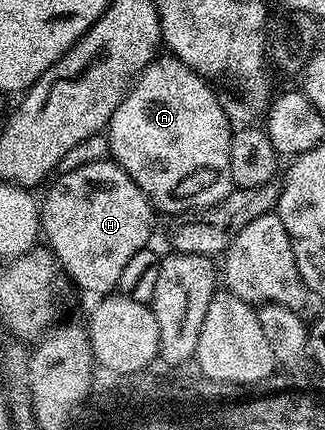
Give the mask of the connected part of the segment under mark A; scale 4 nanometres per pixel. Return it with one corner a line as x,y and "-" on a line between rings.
161,55
141,70
108,123
106,135
111,159
134,178
161,213
179,214
209,208
211,204
222,202
234,187
230,174
230,142
234,128
228,125
228,116
208,84
211,83
205,77
175,56

